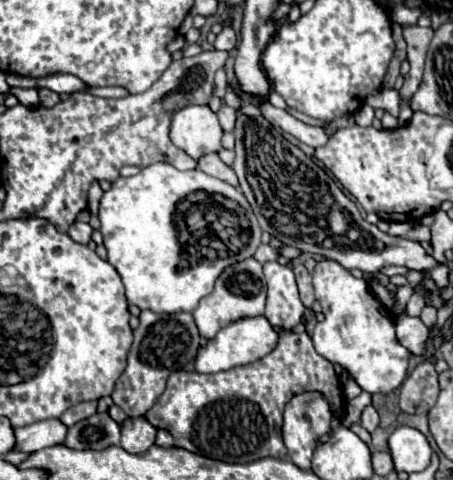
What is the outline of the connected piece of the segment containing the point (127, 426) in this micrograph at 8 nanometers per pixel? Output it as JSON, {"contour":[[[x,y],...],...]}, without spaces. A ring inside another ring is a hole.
{"contour":[[[127,418],[121,424],[121,448],[131,454],[141,454],[155,444],[157,430],[145,418]]]}

